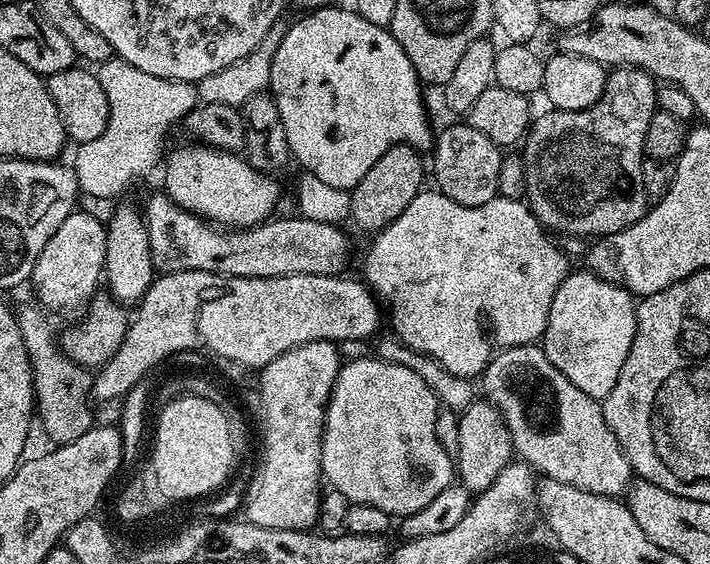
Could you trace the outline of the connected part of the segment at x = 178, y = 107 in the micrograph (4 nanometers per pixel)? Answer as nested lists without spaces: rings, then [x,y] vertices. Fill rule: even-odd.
[[[114,56],[99,65],[97,76],[106,90],[111,114],[102,138],[77,145],[72,169],[81,193],[94,198],[112,198],[122,193],[136,178],[146,175],[163,159],[162,142],[174,123],[199,105],[198,87],[191,81],[158,78],[130,66]]]

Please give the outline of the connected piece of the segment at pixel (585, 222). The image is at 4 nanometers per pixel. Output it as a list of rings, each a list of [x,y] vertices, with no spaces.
[[[616,66],[607,73],[604,81],[604,93],[586,110],[548,110],[545,116],[537,115],[533,119],[527,136],[522,141],[522,159],[524,162],[524,196],[526,203],[535,214],[536,219],[544,225],[545,229],[553,230],[557,228],[563,234],[571,234],[581,238],[599,238],[609,236],[623,228],[629,228],[634,222],[638,222],[644,217],[646,211],[646,197],[643,188],[643,164],[646,159],[644,155],[644,139],[646,138],[646,126],[650,126],[650,118],[657,112],[656,90],[658,84],[653,77],[649,76],[643,68],[626,68]]]

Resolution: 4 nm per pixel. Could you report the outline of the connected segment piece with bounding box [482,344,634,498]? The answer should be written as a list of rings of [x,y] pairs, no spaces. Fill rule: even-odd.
[[[523,344],[499,349],[484,367],[483,380],[483,395],[502,414],[510,430],[515,455],[529,468],[541,477],[566,482],[566,486],[574,486],[590,494],[620,498],[627,493],[634,473],[606,422],[601,401],[582,394],[582,390],[578,390],[578,386],[574,386],[574,382],[570,382],[570,378],[566,378],[554,362],[550,362],[550,358],[546,358],[543,347]]]

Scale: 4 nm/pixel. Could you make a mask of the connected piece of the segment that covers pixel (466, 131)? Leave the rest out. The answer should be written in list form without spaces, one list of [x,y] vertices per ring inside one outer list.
[[[467,122],[444,128],[434,140],[430,155],[430,172],[436,175],[435,187],[446,198],[462,206],[482,206],[498,195],[498,170],[502,170],[504,156],[500,145],[490,142],[482,130],[474,130]]]

